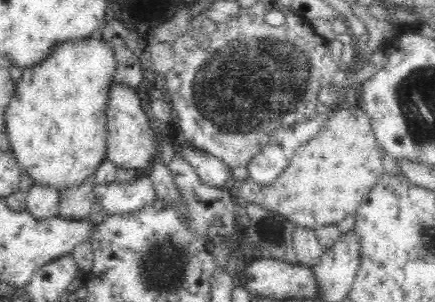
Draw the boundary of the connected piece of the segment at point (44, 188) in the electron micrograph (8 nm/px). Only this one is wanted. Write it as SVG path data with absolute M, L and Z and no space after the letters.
M27 183L22 192L22 198L26 202L26 210L36 220L44 220L55 216L59 216L58 205L60 200L60 193L57 188L53 188L47 185Z

